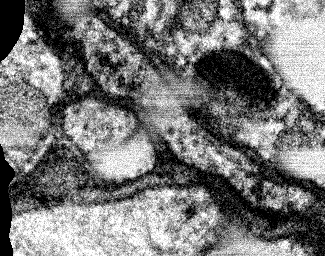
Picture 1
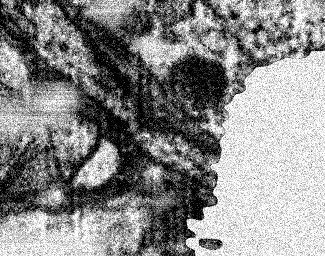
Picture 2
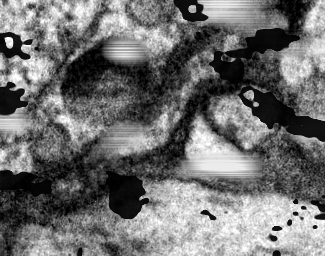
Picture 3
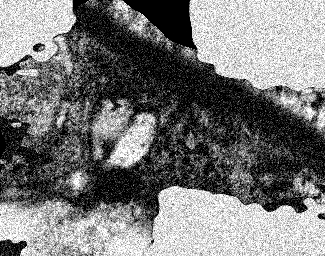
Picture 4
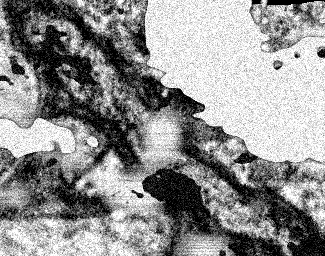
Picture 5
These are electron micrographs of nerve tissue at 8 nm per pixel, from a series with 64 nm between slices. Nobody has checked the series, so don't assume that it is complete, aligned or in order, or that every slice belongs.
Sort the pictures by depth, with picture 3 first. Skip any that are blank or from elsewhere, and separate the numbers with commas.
3, 1, 5, 2, 4

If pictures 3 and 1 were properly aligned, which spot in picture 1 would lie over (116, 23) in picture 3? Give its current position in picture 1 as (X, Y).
(223, 31)

